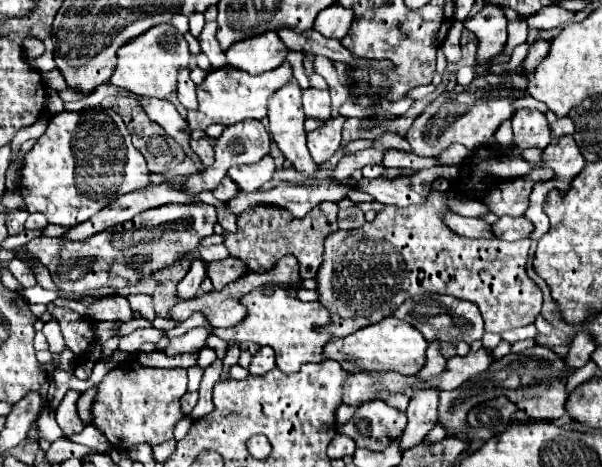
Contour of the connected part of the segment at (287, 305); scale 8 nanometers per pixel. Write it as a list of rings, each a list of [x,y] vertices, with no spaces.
[[[272,285],[272,293],[266,293],[266,287],[252,289],[242,297],[242,303],[248,309],[246,319],[228,329],[216,329],[214,333],[220,339],[236,339],[240,343],[254,341],[258,345],[270,345],[276,351],[276,365],[282,373],[298,373],[304,363],[320,363],[324,361],[324,343],[332,337],[328,333],[320,333],[318,329],[330,325],[330,313],[320,303],[302,303],[298,297],[288,295],[284,289]]]

